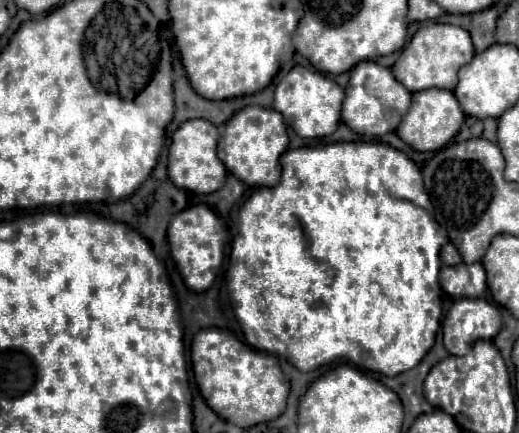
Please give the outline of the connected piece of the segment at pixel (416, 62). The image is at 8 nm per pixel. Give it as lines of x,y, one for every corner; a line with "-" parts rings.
429,23
413,35
413,39
401,51
391,71
395,79
399,79
399,83
403,83
411,93
431,89
431,87
453,91
457,83
457,71
463,65
467,65
473,59
473,55
475,49
473,49
471,35
463,27
449,25
449,23

